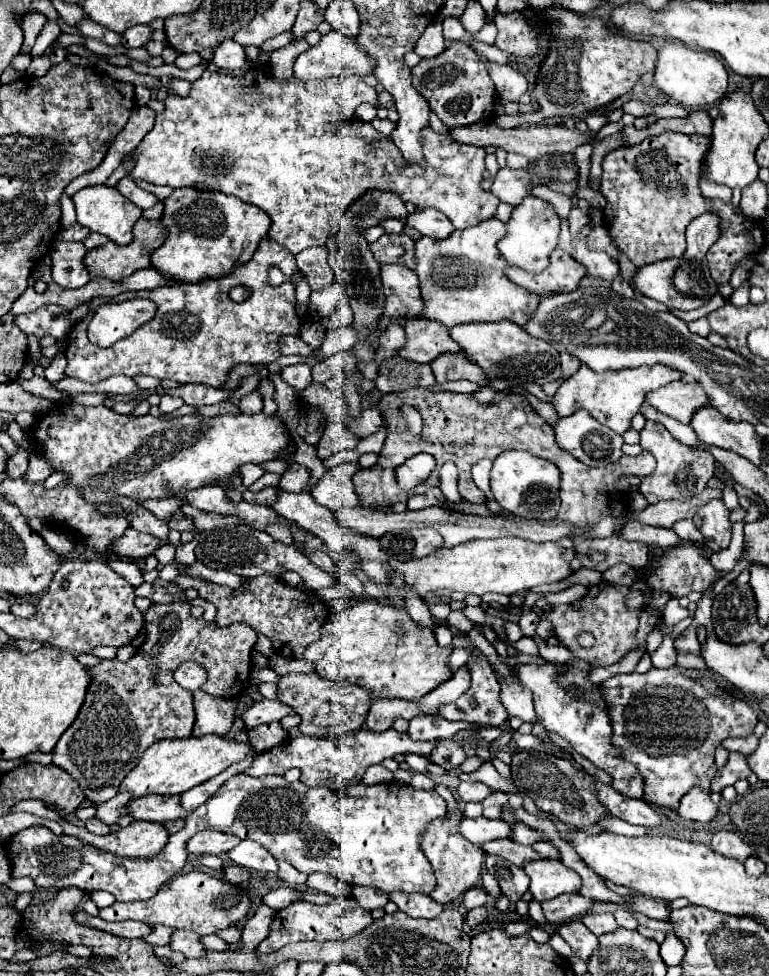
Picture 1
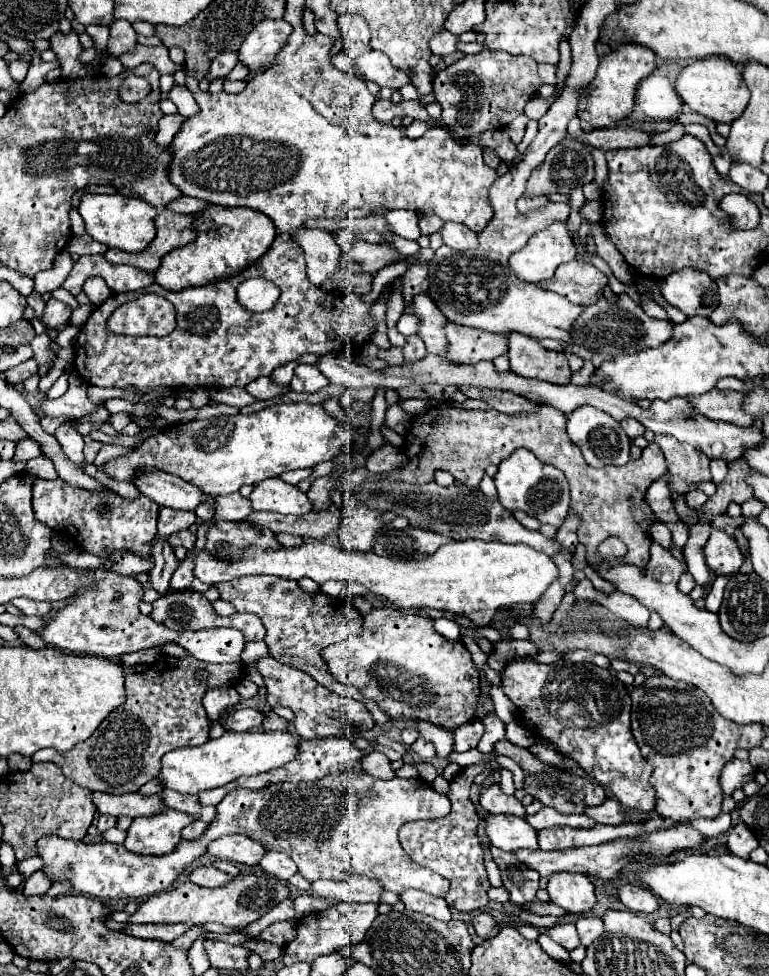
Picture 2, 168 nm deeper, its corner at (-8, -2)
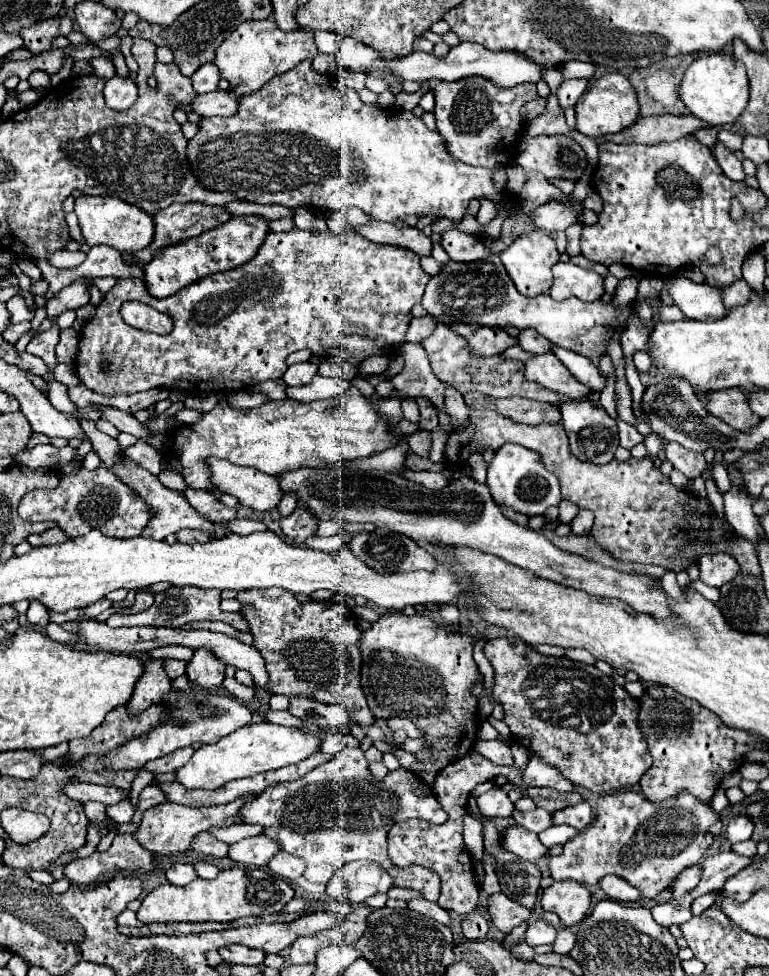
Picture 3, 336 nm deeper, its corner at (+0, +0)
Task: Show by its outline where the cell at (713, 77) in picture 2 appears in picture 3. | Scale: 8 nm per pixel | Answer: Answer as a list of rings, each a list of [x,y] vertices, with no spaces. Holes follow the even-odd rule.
[[[723,51],[697,57],[683,75],[681,101],[695,117],[709,125],[729,125],[737,121],[749,103],[749,81],[743,63]]]

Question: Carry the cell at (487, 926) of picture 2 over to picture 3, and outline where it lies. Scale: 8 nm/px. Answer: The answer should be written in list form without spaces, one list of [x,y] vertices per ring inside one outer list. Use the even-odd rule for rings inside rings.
[[[473,911],[469,913],[463,921],[461,921],[461,931],[463,931],[463,937],[469,939],[469,941],[479,941],[487,935],[487,917],[479,911]],[[483,923],[483,925],[481,925]]]

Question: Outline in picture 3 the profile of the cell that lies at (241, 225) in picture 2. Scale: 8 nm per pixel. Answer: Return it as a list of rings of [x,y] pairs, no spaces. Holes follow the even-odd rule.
[[[261,215],[231,217],[231,221],[211,231],[205,231],[195,239],[187,239],[183,243],[169,245],[167,249],[159,249],[159,253],[155,253],[155,257],[145,265],[145,277],[143,277],[145,287],[151,297],[163,299],[207,275],[235,269],[255,257],[267,233],[269,233],[267,221]]]

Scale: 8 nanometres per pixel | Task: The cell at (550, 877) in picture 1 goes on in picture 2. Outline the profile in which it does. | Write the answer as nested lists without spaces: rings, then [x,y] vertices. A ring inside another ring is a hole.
[[[553,873],[549,875],[547,893],[553,903],[569,909],[569,913],[585,913],[595,903],[595,885],[583,873]]]

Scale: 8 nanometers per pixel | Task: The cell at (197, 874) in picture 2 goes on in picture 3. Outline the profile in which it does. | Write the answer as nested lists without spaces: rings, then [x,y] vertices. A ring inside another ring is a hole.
[[[175,863],[171,869],[167,869],[165,875],[171,885],[187,885],[193,879],[197,879],[193,865],[187,865],[187,863]]]

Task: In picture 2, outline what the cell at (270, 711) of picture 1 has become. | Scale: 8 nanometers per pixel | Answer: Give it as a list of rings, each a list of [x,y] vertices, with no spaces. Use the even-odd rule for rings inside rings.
[[[241,709],[241,711],[233,711],[223,719],[225,729],[231,731],[251,731],[261,727],[265,719],[265,713],[259,709]]]

